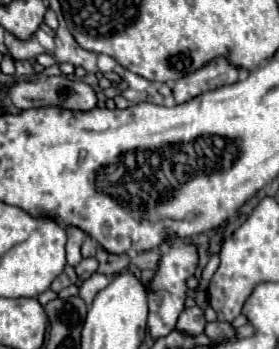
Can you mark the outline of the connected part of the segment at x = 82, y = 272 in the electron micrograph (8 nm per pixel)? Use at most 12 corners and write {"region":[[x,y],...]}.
{"region":[[84,258],[76,266],[80,280],[92,276],[98,268],[96,258]]}

